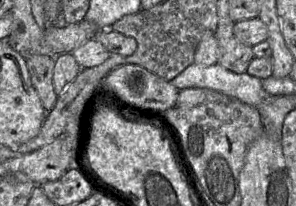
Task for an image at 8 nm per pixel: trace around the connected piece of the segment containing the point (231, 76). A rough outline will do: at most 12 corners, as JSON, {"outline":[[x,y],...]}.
{"outline":[[192,63],[170,82],[210,89],[254,107],[269,97],[261,79],[219,63]]}

